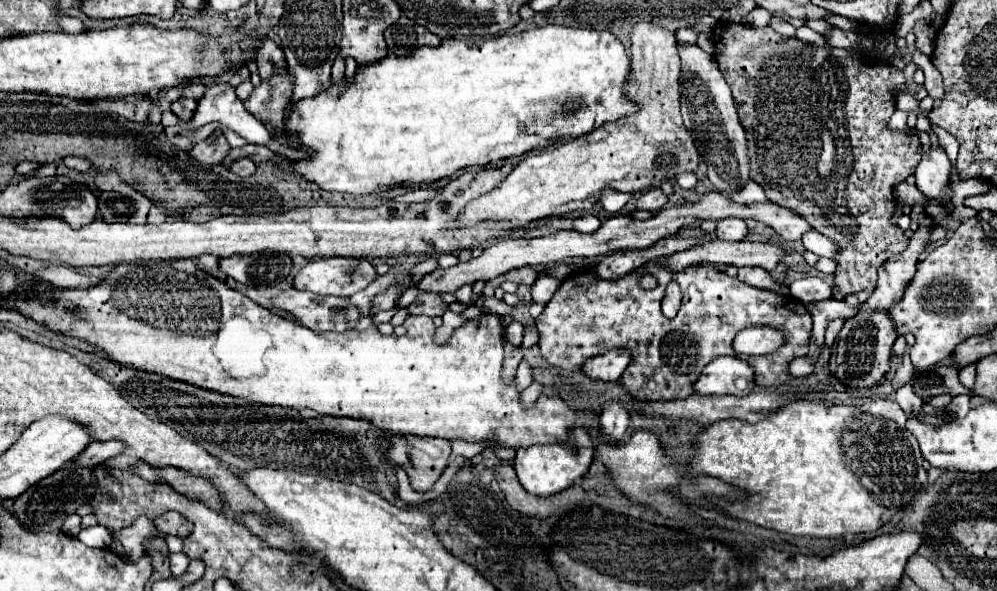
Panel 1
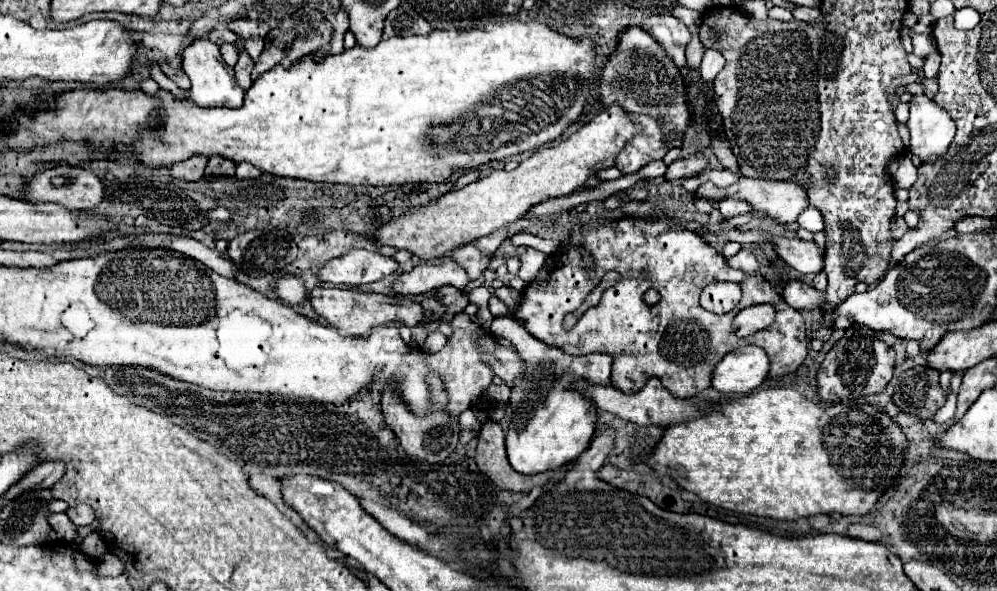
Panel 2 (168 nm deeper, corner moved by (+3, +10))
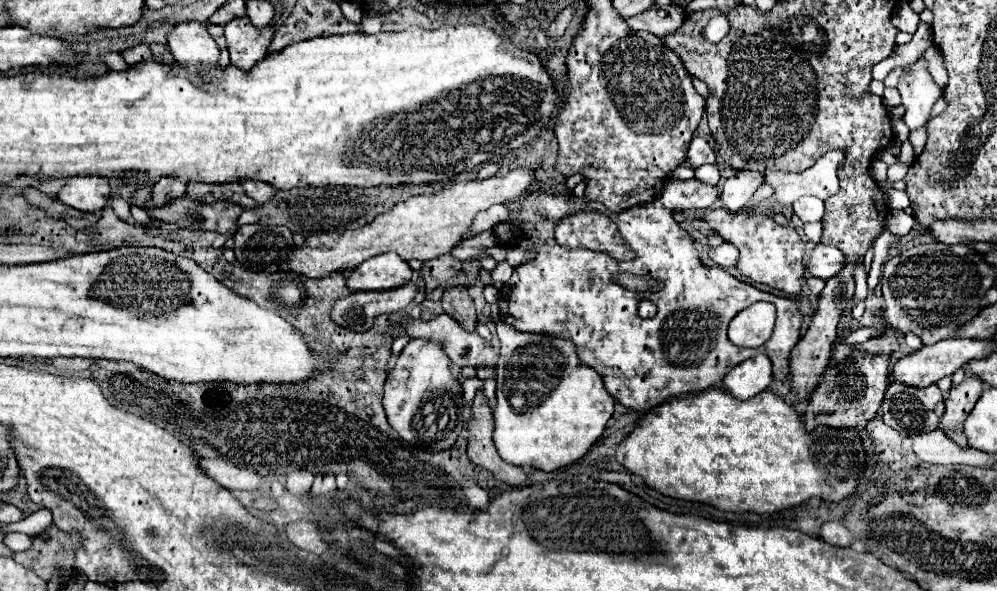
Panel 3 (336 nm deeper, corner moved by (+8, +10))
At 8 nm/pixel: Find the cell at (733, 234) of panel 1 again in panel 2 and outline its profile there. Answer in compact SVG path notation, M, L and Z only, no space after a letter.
M726 198L726 200L722 200L722 202L718 204L718 210L720 210L722 218L728 220L728 218L732 218L732 216L738 216L738 214L746 214L746 212L750 212L752 208L750 208L746 202Z

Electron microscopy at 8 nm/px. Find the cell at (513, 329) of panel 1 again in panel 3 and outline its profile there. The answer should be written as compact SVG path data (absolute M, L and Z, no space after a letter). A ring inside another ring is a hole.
M497 322L497 336L501 342L497 362L497 404L493 408L495 432L493 442L501 458L517 466L533 466L543 472L555 472L563 466L577 462L603 434L609 418L613 416L613 396L605 390L601 376L585 366L571 340L547 336L547 334L525 334L511 328L505 322ZM511 396L523 396L523 408L513 408Z

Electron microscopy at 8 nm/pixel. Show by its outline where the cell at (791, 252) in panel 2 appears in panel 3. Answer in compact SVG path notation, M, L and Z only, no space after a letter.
M817 244L815 250L809 256L809 270L813 276L829 280L829 276L835 276L845 266L845 254L833 246Z

